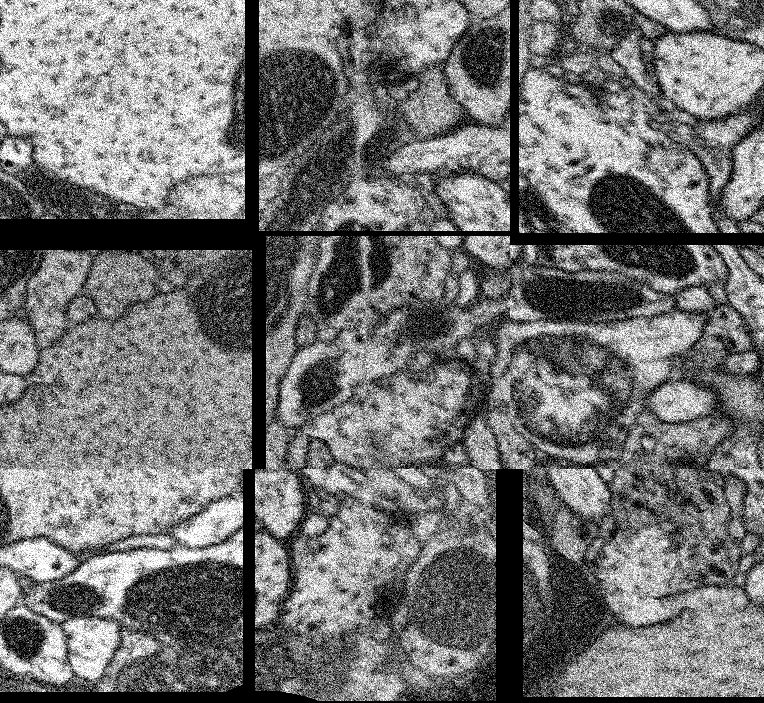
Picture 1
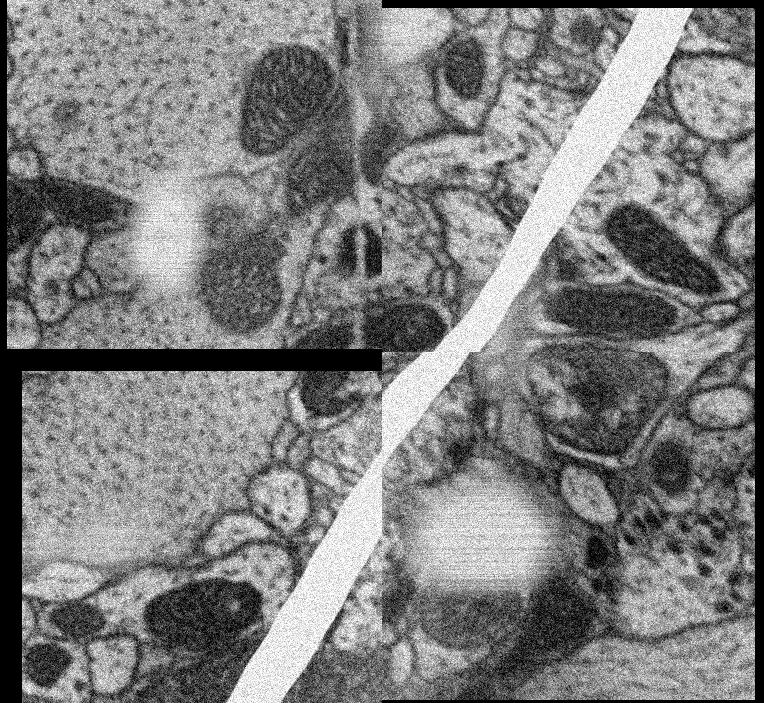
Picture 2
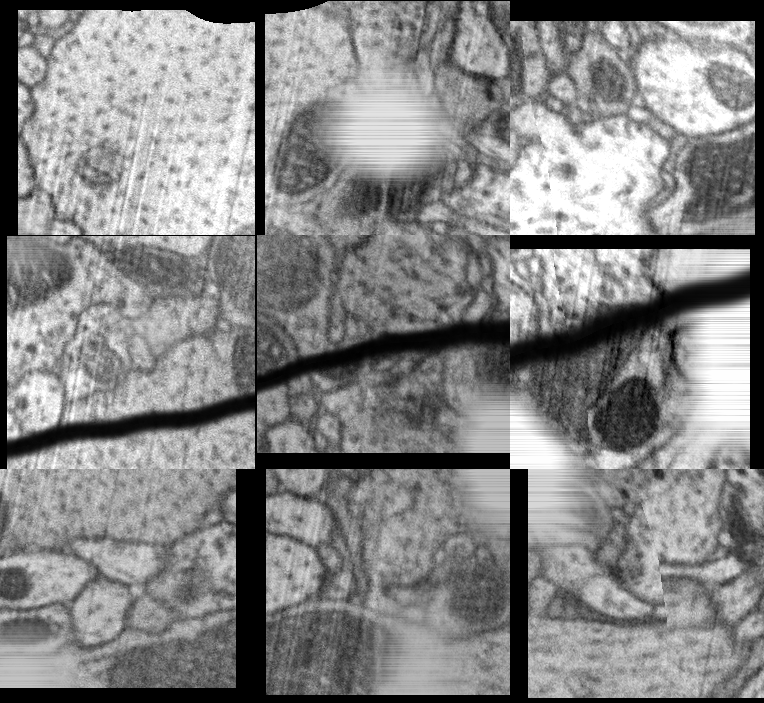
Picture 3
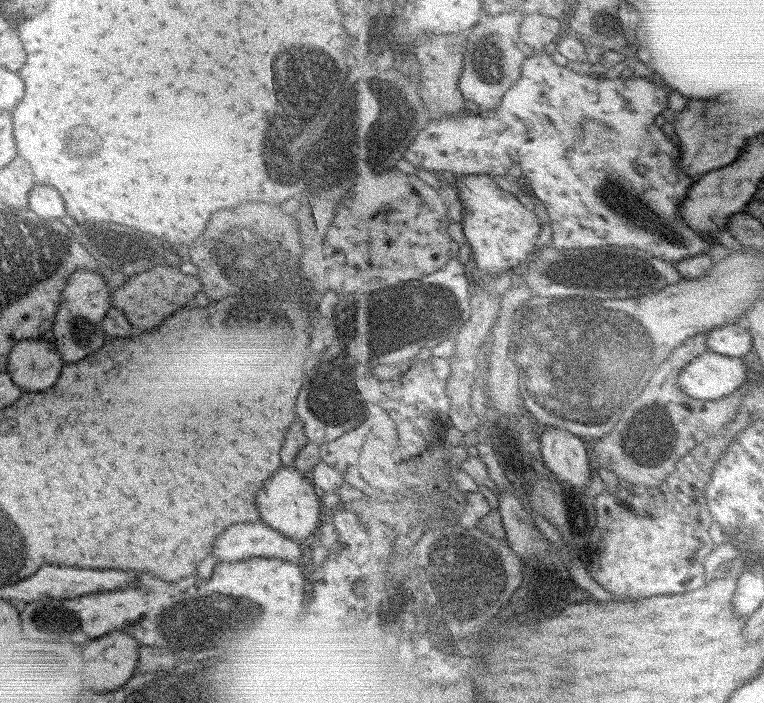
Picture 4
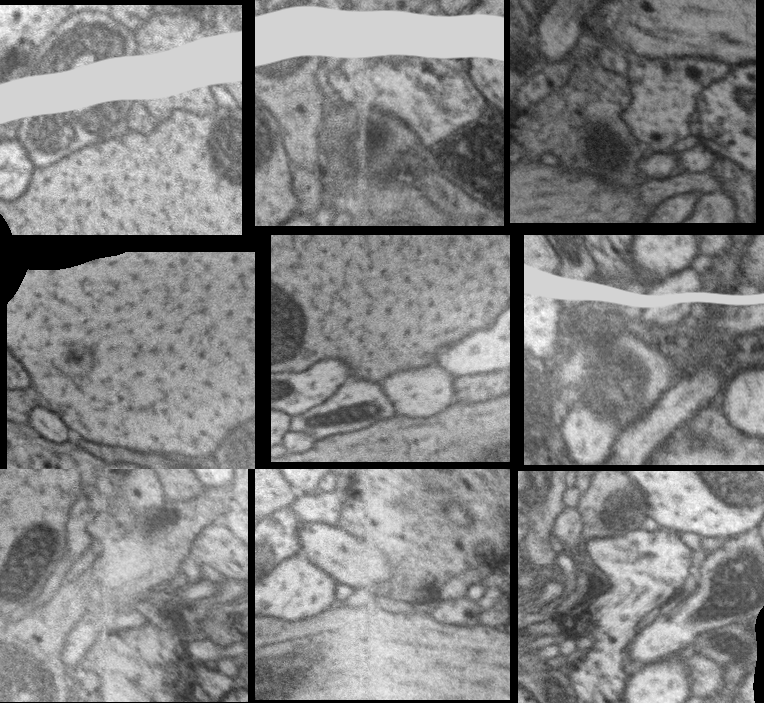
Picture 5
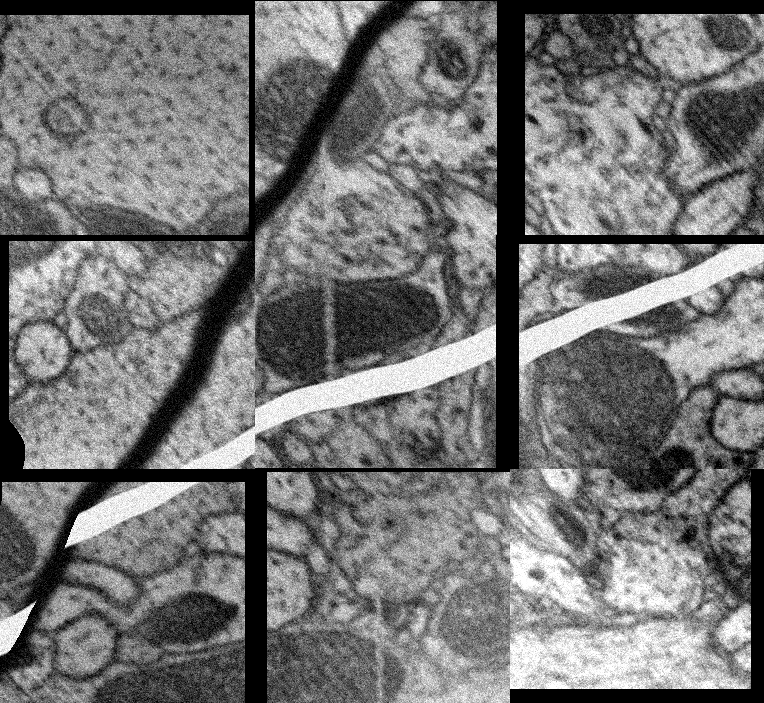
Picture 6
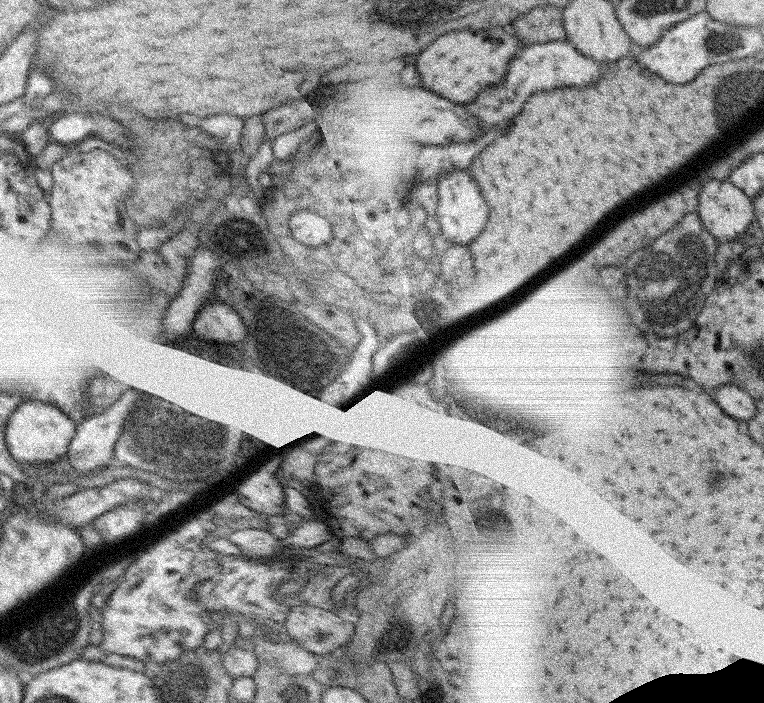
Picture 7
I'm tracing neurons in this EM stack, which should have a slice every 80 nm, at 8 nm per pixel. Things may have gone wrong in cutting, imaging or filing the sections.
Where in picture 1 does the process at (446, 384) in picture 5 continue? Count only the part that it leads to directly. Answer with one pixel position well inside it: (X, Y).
(91, 642)

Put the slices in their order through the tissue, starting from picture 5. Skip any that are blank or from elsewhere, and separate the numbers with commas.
5, 7, 3, 6, 4, 2, 1

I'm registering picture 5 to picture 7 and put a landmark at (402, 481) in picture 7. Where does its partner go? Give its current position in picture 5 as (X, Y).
(103, 678)

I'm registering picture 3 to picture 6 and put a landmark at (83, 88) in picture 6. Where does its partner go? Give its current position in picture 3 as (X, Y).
(119, 136)

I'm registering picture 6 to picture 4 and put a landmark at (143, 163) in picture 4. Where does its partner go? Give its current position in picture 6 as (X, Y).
(130, 143)

